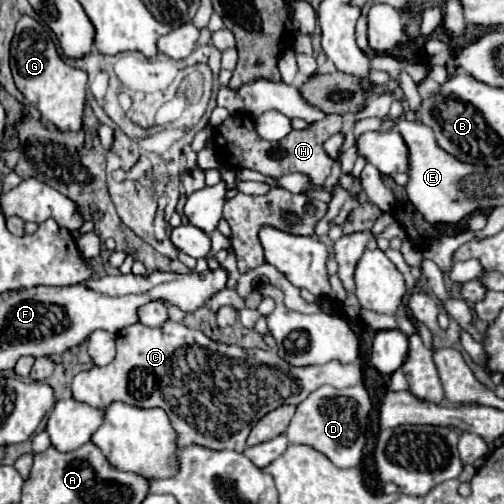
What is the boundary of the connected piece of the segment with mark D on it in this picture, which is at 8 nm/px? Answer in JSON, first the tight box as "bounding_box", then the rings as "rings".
{"bounding_box":[286,386,372,468],"rings":[[[320,386],[314,390],[304,402],[298,404],[296,414],[286,430],[286,436],[292,444],[308,444],[328,456],[338,468],[358,466],[362,460],[364,434],[368,412],[372,408],[370,396],[364,386],[352,386],[346,390],[338,390],[332,386]]]}

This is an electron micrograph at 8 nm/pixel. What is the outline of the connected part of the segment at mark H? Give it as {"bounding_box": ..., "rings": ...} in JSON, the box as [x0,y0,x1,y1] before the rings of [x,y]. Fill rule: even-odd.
{"bounding_box":[214,114,342,186],"rings":[[[234,114],[234,116],[228,116],[224,120],[224,124],[220,124],[214,130],[214,150],[220,158],[220,162],[226,164],[228,168],[234,168],[234,170],[252,168],[252,170],[258,170],[272,178],[280,178],[282,174],[300,172],[300,174],[306,174],[314,182],[314,186],[322,186],[332,170],[332,158],[324,152],[324,142],[332,134],[338,134],[340,130],[342,130],[340,116],[328,114],[324,120],[314,122],[312,128],[292,130],[282,140],[268,142],[258,136],[258,132],[254,128],[254,120],[250,116]]]}

